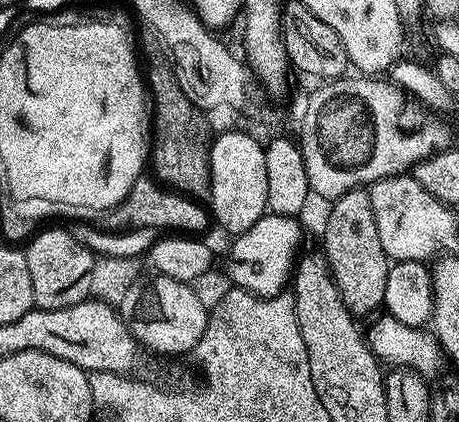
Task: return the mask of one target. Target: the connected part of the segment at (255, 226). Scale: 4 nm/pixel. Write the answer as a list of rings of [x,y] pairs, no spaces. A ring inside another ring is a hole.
[[[267,212],[259,221],[252,223],[248,231],[237,234],[230,245],[230,254],[226,257],[226,273],[230,276],[229,284],[239,289],[244,289],[248,293],[253,293],[256,297],[275,297],[278,293],[287,288],[292,277],[292,270],[295,268],[296,258],[299,256],[300,248],[298,244],[302,241],[302,229],[299,222],[292,217],[276,215]]]

